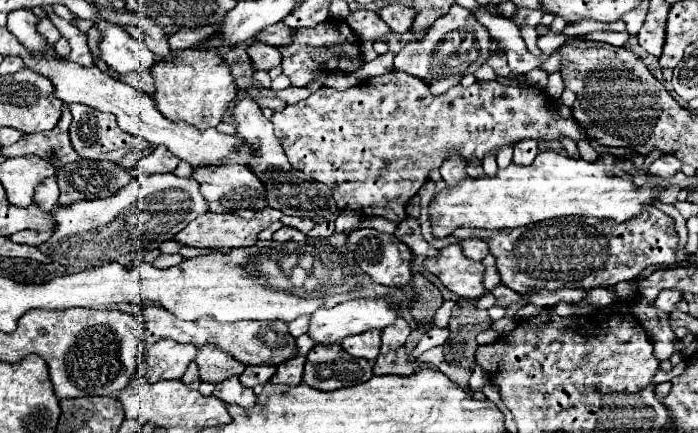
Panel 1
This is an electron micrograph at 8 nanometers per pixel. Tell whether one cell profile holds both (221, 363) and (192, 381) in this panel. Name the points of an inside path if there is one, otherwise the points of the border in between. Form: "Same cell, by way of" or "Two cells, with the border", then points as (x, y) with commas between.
Two cells, with the border (194, 361), (198, 366), (201, 382)

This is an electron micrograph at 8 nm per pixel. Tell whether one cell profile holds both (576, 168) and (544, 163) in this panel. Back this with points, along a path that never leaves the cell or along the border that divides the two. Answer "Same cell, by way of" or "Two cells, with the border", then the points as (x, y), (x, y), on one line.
Same cell, by way of (560, 170)

